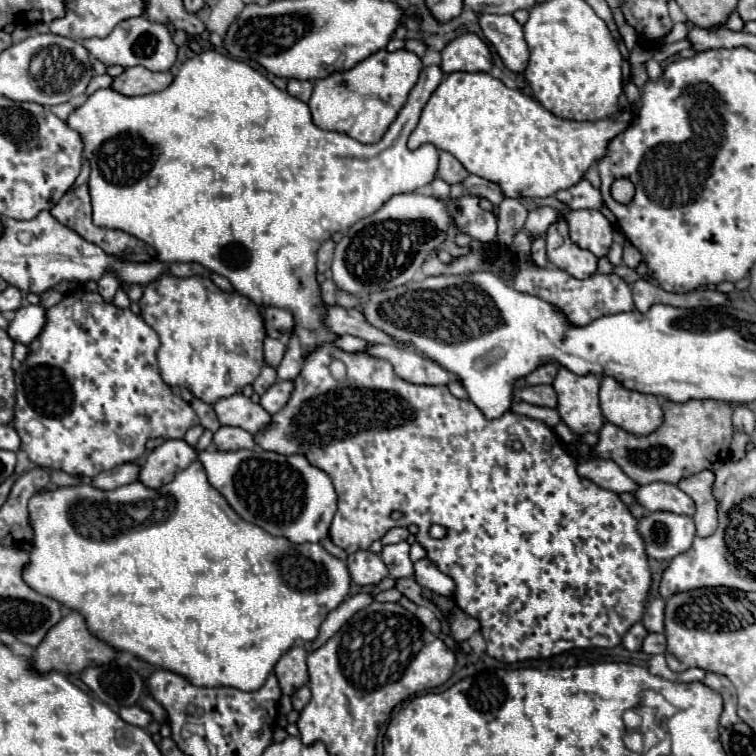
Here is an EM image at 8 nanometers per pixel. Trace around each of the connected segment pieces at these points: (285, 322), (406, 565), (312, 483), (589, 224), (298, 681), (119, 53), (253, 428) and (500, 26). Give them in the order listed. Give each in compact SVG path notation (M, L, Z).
M265 307L263 309L263 319L267 327L291 333L295 327L295 319L287 309L279 309L279 307Z
M401 541L395 545L385 545L381 551L381 559L389 569L389 575L395 579L413 577L413 563L409 559L409 543Z
M255 447L251 451L239 449L239 451L199 451L199 461L203 463L207 477L219 493L227 499L227 503L239 513L245 521L251 521L267 533L275 537L287 537L291 543L319 543L329 535L329 525L337 509L337 493L333 489L331 477L321 471L319 467L311 465L305 455L279 455L273 451L265 451L261 447Z
M579 209L569 211L565 217L569 223L571 239L579 247L589 249L591 253L595 253L595 257L605 257L609 253L613 241L613 229L601 211Z
M295 645L275 665L275 675L279 677L279 685L285 695L293 695L299 687L303 687L309 681L305 657L307 657L305 647Z
M133 17L121 21L107 37L91 37L85 39L83 45L91 53L91 57L103 61L105 65L123 65L123 67L133 67L133 65L143 65L151 71L167 71L173 67L177 59L177 47L171 39L171 33L163 23L151 23L145 17Z
M241 393L219 399L213 407L221 425L235 425L247 429L249 433L259 433L271 423L271 415L259 403L253 403Z
M481 15L479 25L501 55L505 67L513 73L523 73L529 61L523 27L511 15Z

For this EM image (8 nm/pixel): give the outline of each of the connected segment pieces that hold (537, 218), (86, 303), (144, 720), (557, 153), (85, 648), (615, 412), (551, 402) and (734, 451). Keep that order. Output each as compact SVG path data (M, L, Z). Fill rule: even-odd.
M539 207L539 209L535 209L535 211L529 213L525 229L529 229L529 233L533 233L533 237L543 235L547 231L547 227L553 221L557 221L557 217L559 217L559 211L551 209L551 207Z
M67 293L61 303L57 303L55 307L47 309L47 323L41 331L41 335L29 345L29 355L25 359L25 363L15 371L15 383L17 383L17 407L15 407L15 419L13 425L17 429L17 433L21 435L21 449L29 455L29 459L39 465L39 467L47 467L47 469L61 469L69 475L85 475L85 477L95 477L97 471L107 471L113 469L115 465L123 465L127 461L137 461L143 453L145 453L145 443L147 439L155 439L155 437L165 437L165 439L183 439L185 431L199 425L199 417L197 413L191 409L191 405L187 401L183 401L169 385L163 383L161 375L159 375L159 367L157 367L157 349L159 349L159 337L157 333L135 313L131 313L129 309L117 309L113 303L105 303L99 293ZM39 417L43 419L45 425L45 433L41 437L29 437L23 431L23 425L33 419Z
M139 705L123 707L123 709L119 711L119 715L121 715L127 723L131 723L131 725L139 725L139 727L143 727L143 729L147 729L147 725L151 723L151 713L147 713L147 711L141 709Z
M455 71L443 77L439 87L421 111L421 119L409 137L409 149L431 143L441 151L451 153L471 175L483 177L499 185L503 197L549 197L559 189L567 189L579 181L593 161L599 161L607 151L607 141L621 133L633 119L631 109L621 111L615 119L603 121L569 121L555 117L543 109L535 99L517 89L505 87L489 73L463 73Z
M71 611L67 613L55 627L51 627L45 635L45 639L37 645L35 653L33 653L33 669L41 675L51 673L51 671L59 671L59 673L67 673L67 675L75 675L81 673L85 667L91 665L105 665L115 657L115 649L105 645L103 641L99 641L97 637L93 637L83 621L83 615Z
M613 377L601 379L599 403L605 421L629 433L653 433L663 423L663 411L655 395L627 389Z
M527 385L527 387L515 387L513 389L513 401L525 401L539 407L555 407L557 397L551 385Z
M735 433L733 435L733 441L731 441L731 457L735 461L739 461L743 455L745 455L745 445L749 441L749 435L747 433Z

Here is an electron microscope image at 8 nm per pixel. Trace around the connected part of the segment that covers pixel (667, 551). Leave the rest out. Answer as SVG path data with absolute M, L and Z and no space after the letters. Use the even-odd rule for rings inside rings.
M649 513L637 523L637 531L645 543L645 553L659 561L669 561L687 551L695 537L695 523L687 515Z

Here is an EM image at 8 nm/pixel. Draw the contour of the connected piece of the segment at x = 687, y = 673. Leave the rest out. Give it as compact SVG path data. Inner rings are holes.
M689 667L689 669L685 669L683 673L679 673L679 681L681 681L681 683L703 681L703 677L705 677L705 669L699 669L699 667Z

